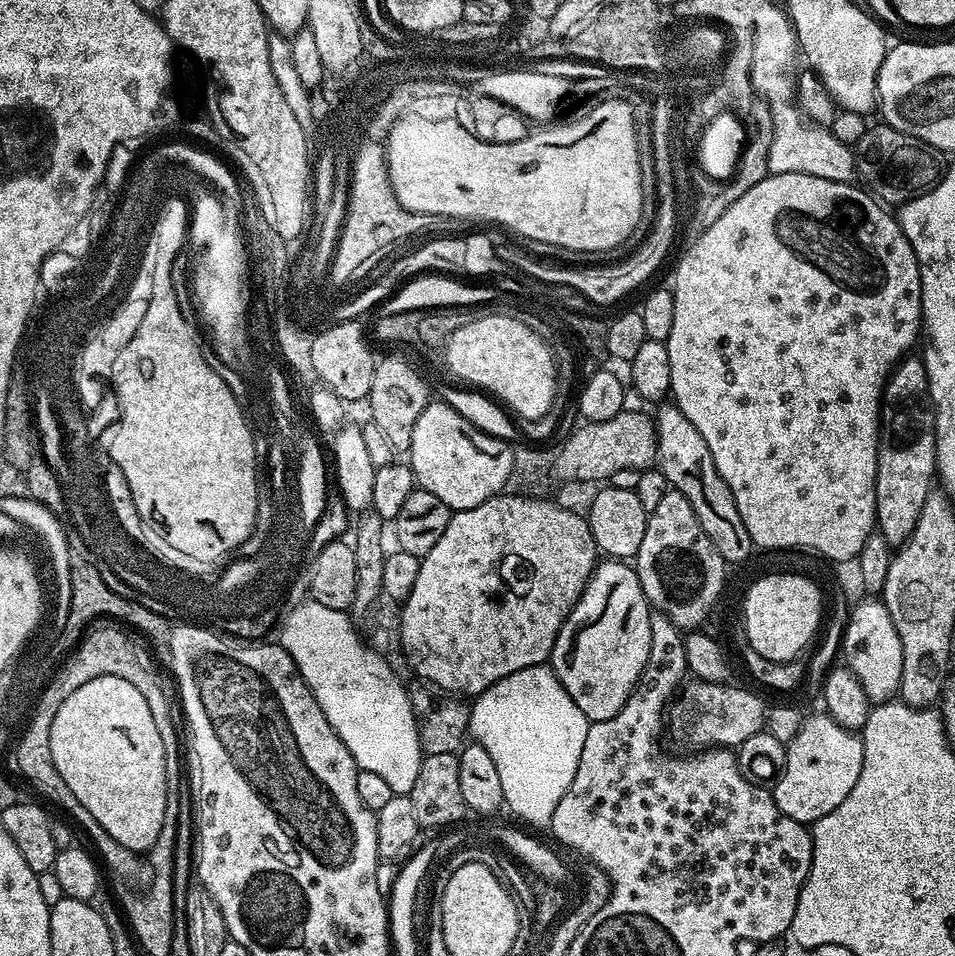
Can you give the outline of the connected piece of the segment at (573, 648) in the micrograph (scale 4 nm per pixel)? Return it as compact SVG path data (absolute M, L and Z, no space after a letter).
M604 558L592 569L592 577L584 587L584 593L572 608L571 614L556 635L552 647L550 667L562 682L566 694L574 698L578 710L586 714L589 722L614 718L618 710L622 710L633 692L640 675L648 667L650 658L650 638L652 637L652 618L650 605L642 586L638 582L638 574L631 563L620 558Z

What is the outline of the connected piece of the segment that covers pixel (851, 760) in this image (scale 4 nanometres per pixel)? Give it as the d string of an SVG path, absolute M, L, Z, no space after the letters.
M827 714L812 716L801 723L798 734L787 745L788 757L784 767L784 777L774 786L776 805L782 815L794 818L799 824L811 826L818 818L830 814L854 790L854 782L858 782L858 774L862 770L864 757L863 739L853 729L844 728Z

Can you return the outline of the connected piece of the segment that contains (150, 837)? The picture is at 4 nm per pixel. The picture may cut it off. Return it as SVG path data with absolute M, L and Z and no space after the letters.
M103 676L94 678L74 690L58 706L50 726L50 754L62 782L70 786L74 798L98 818L102 830L122 847L137 853L147 853L158 841L163 814L170 807L168 800L168 771L170 765L162 750L162 734L154 726L154 714L146 706L146 698L126 678Z

